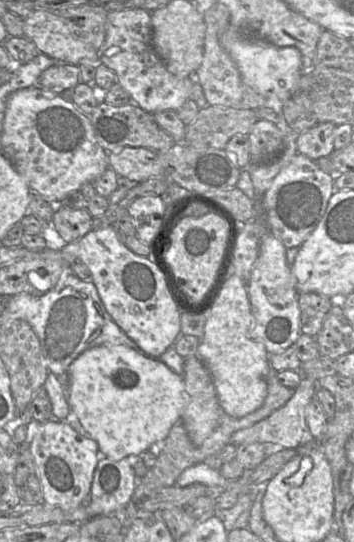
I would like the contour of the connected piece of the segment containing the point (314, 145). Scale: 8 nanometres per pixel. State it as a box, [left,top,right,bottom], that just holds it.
[296,122,336,161]

